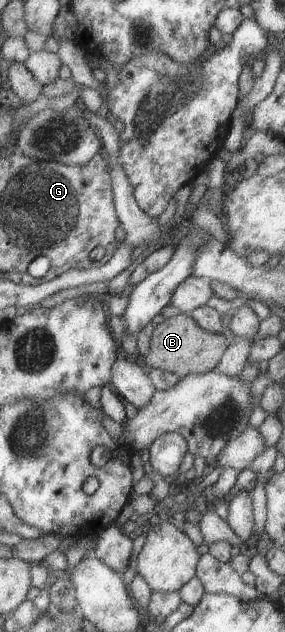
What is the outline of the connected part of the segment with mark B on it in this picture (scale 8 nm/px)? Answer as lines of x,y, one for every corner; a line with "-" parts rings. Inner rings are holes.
186,313
164,318
152,330
148,354
140,359
147,369
158,369
181,378
188,374
212,371
218,364
226,340
222,334
212,334
202,330
194,319

